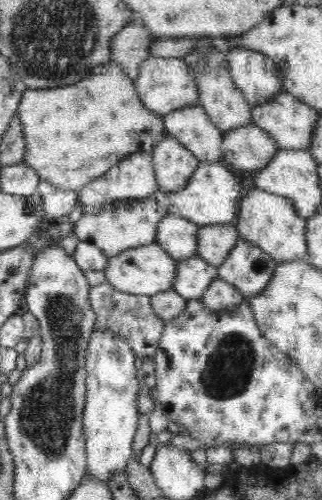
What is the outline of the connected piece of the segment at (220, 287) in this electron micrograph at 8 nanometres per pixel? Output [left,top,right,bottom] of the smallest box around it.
[200,277,245,311]

